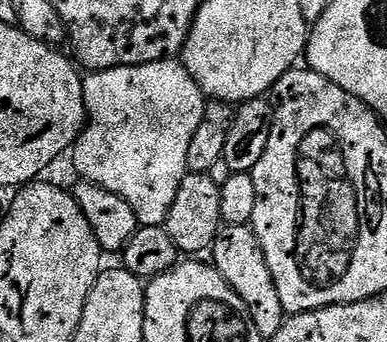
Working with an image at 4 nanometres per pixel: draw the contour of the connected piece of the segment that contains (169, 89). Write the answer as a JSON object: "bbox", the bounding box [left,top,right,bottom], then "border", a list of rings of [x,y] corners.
{"bbox":[70,58,206,226],"border":[[[163,58],[160,62],[151,62],[141,66],[123,66],[109,70],[94,70],[84,78],[84,107],[88,117],[84,123],[84,131],[76,140],[76,145],[70,151],[72,166],[80,173],[79,177],[86,182],[96,182],[102,188],[114,192],[114,196],[122,196],[126,204],[134,208],[134,216],[140,226],[164,226],[168,220],[170,204],[174,204],[174,196],[178,196],[178,184],[189,174],[186,156],[190,152],[190,140],[194,140],[194,132],[198,132],[198,124],[202,124],[206,95],[200,91],[194,76],[184,67],[183,61],[176,58]]]}

